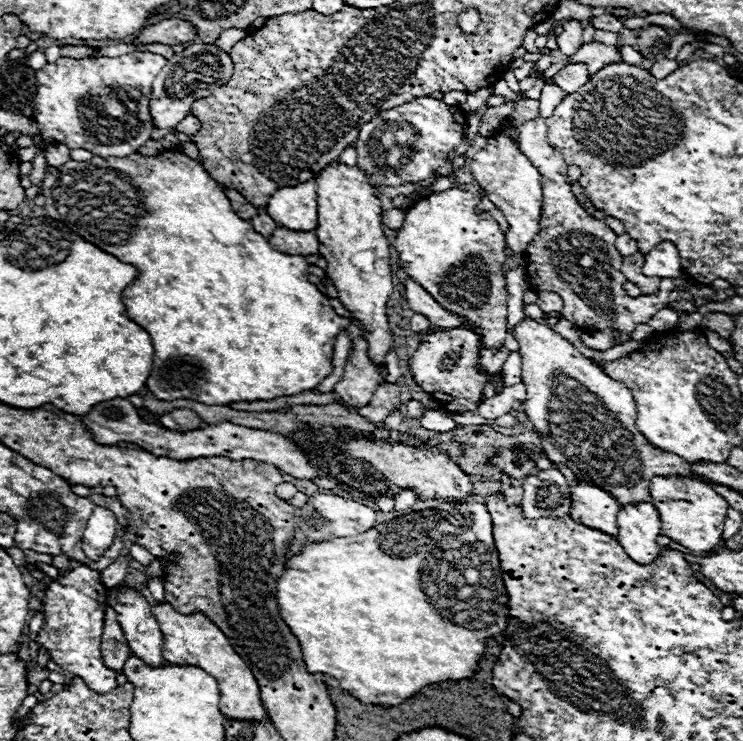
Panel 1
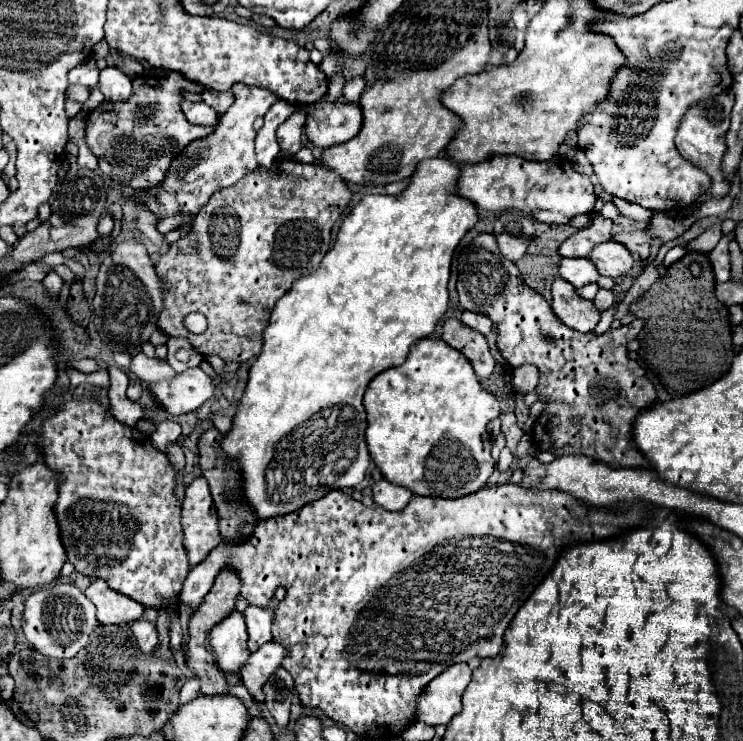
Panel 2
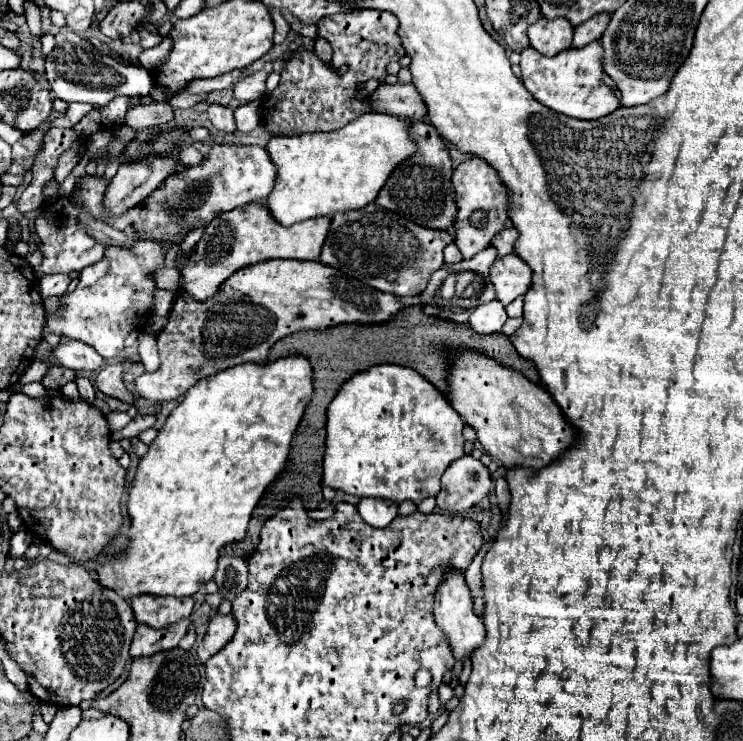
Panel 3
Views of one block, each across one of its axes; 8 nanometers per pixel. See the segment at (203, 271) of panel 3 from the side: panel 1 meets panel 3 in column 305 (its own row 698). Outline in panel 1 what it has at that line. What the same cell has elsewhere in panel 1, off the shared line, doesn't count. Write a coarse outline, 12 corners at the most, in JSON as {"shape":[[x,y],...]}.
{"shape":[[156,604],[164,658],[200,666],[226,718],[268,720],[260,688],[204,614]]}

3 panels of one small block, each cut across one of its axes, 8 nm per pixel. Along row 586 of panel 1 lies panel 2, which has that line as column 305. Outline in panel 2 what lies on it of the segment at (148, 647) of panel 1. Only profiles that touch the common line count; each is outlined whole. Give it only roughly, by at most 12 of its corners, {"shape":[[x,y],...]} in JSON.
{"shape":[[318,100],[306,136],[330,148],[358,134],[360,106]]}

